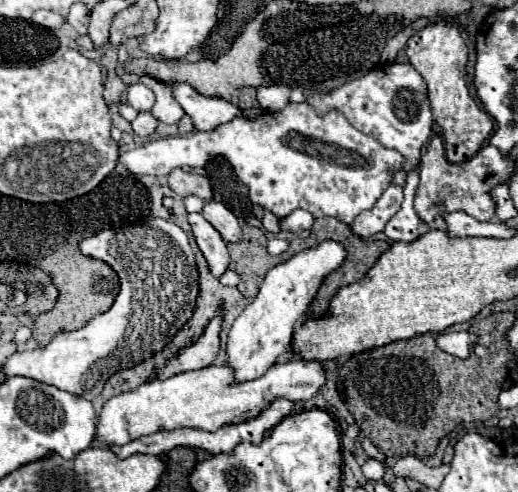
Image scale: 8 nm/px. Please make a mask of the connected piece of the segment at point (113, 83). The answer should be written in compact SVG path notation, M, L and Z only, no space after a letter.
M112 67L112 73L108 75L108 81L106 81L106 89L104 89L104 99L108 103L114 103L114 101L120 101L122 99L122 91L124 91L124 81L118 77L116 69Z

